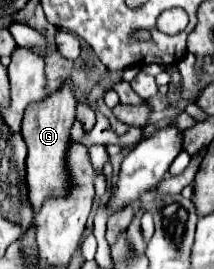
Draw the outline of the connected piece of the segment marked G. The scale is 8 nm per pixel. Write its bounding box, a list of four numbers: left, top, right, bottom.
[21,83,77,211]

